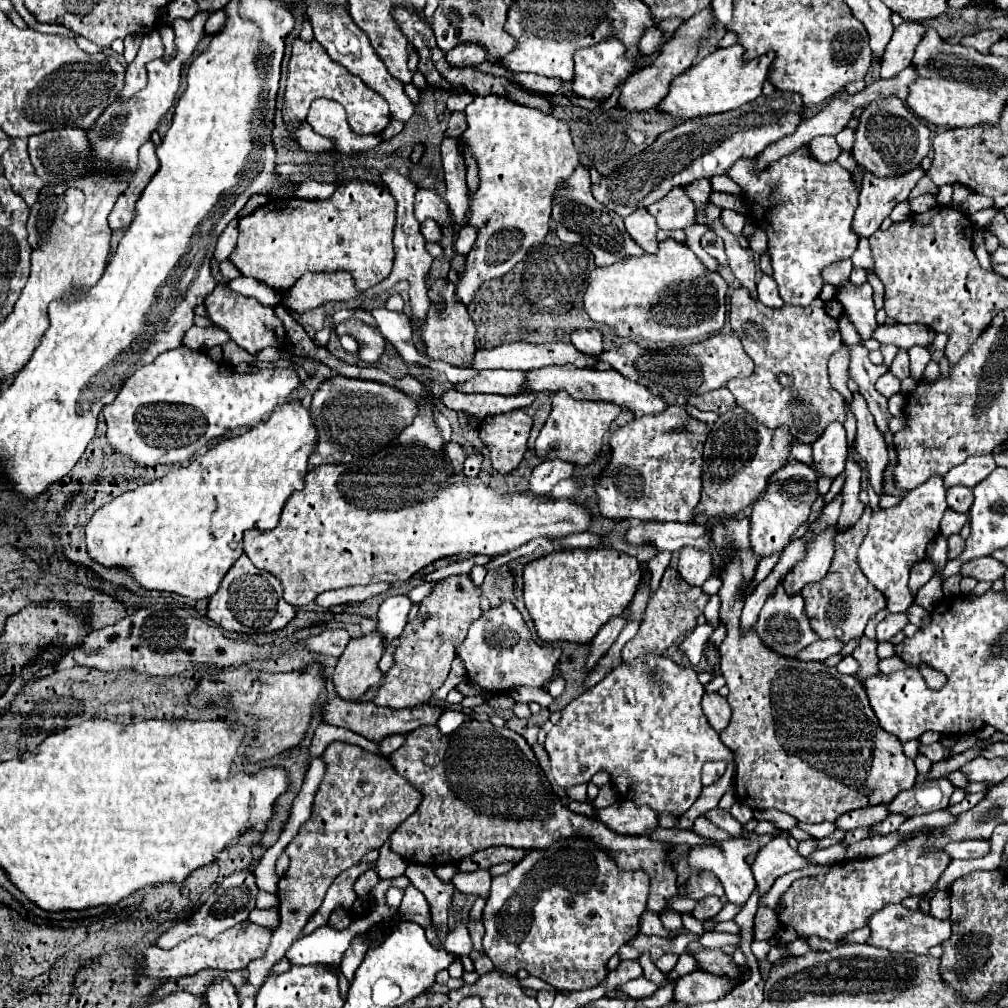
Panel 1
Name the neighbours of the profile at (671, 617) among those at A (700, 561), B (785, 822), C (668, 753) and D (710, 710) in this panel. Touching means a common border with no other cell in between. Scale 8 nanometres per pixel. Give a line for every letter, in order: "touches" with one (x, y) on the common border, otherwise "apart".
A: touches (685, 580)
B: apart
C: touches (641, 654)
D: apart

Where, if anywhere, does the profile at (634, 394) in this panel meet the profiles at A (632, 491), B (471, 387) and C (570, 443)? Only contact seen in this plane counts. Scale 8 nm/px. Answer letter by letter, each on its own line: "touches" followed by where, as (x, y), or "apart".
A: touches (651, 413)
B: touches (523, 382)
C: touches (586, 399)

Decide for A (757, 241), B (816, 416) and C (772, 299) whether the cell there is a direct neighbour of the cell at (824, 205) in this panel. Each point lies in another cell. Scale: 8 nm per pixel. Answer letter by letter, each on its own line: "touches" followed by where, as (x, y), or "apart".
A: touches (767, 238)
B: touches (801, 304)
C: touches (778, 289)

